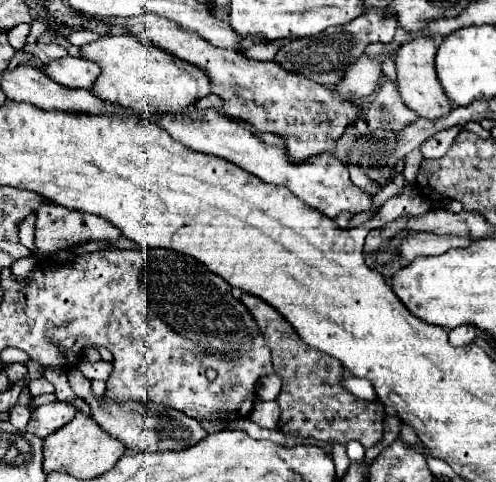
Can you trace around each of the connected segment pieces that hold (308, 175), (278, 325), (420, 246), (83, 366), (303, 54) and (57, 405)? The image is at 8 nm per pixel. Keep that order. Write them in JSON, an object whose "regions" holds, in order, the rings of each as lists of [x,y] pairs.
{"regions":[[[[191,110],[191,116],[161,116],[159,126],[171,134],[171,138],[187,144],[191,150],[207,152],[225,160],[231,160],[233,164],[239,164],[243,170],[255,174],[267,184],[279,184],[289,188],[299,200],[309,204],[311,208],[317,208],[329,218],[339,216],[339,212],[367,212],[371,210],[371,194],[365,194],[365,190],[357,188],[347,172],[347,164],[333,156],[333,152],[321,152],[317,156],[311,156],[303,162],[293,162],[287,154],[285,146],[271,146],[261,142],[251,128],[245,124],[219,114],[217,110]]],[[[249,294],[241,296],[241,302],[247,306],[249,314],[253,316],[253,320],[257,322],[261,334],[265,336],[265,340],[269,342],[271,354],[273,354],[273,370],[275,374],[281,378],[283,388],[281,394],[277,396],[277,404],[281,408],[281,416],[279,416],[279,428],[287,434],[287,436],[299,436],[299,438],[313,438],[317,442],[327,442],[327,444],[347,444],[351,440],[357,440],[363,444],[363,448],[371,448],[375,446],[381,436],[383,436],[383,420],[385,420],[385,410],[381,402],[365,402],[359,400],[357,396],[353,396],[351,392],[347,392],[341,382],[343,382],[343,366],[339,364],[339,360],[323,354],[323,352],[315,352],[311,350],[307,344],[303,344],[303,340],[299,340],[299,334],[287,324],[287,320],[283,320],[283,316],[279,316],[279,312],[275,312],[275,308],[271,308],[267,302],[253,298]]],[[[419,234],[419,236],[409,236],[403,240],[403,252],[401,256],[405,260],[415,260],[417,256],[439,256],[449,252],[451,248],[469,248],[475,240],[469,236],[453,236],[453,234]]],[[[81,360],[81,362],[77,364],[77,368],[79,368],[81,374],[83,374],[85,378],[89,378],[89,380],[103,380],[103,382],[107,382],[107,378],[111,376],[111,364],[109,364],[109,362],[103,362],[103,360],[99,360],[99,362]]],[[[365,10],[363,16],[357,16],[351,24],[347,24],[343,28],[327,28],[327,32],[321,32],[319,36],[293,40],[293,42],[281,46],[281,50],[275,54],[275,62],[293,74],[307,76],[309,80],[313,80],[325,88],[333,88],[333,82],[337,82],[343,76],[343,72],[345,72],[347,64],[351,64],[351,60],[357,60],[363,54],[367,44],[371,44],[371,42],[387,44],[395,36],[395,30],[397,30],[397,20],[385,18],[383,10]]],[[[51,402],[39,406],[35,412],[31,412],[31,418],[27,422],[27,432],[45,438],[51,432],[65,426],[73,416],[77,414],[77,408],[67,402]]]]}

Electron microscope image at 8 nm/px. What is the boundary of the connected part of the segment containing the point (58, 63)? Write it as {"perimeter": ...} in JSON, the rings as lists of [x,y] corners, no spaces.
{"perimeter":[[[65,56],[65,58],[53,60],[49,64],[43,64],[39,70],[47,78],[51,78],[53,82],[57,82],[65,88],[89,90],[91,84],[95,82],[95,76],[99,76],[99,66],[95,66],[83,58],[73,58],[73,56]]]}

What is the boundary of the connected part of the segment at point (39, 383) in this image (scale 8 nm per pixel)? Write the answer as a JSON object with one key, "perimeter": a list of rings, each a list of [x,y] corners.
{"perimeter":[[[39,378],[39,380],[33,380],[33,382],[29,384],[29,392],[31,392],[31,396],[41,396],[41,394],[53,394],[55,388],[53,388],[53,384],[47,382],[45,378]]]}

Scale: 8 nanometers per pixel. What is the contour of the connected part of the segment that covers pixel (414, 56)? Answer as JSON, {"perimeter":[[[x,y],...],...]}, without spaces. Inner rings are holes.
{"perimeter":[[[419,36],[419,38],[403,44],[395,58],[397,84],[399,84],[399,94],[403,98],[403,104],[427,120],[437,120],[441,116],[447,116],[453,110],[453,104],[451,104],[451,100],[447,100],[443,86],[439,84],[439,78],[435,72],[435,52],[437,52],[435,42]]]}

